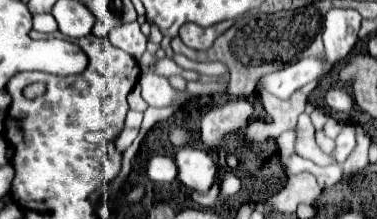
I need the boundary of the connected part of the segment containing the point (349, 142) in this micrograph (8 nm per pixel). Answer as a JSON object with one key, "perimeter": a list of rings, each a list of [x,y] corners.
{"perimeter":[[[347,125],[347,127],[339,133],[339,137],[337,137],[337,149],[335,149],[333,157],[335,157],[339,163],[343,163],[343,161],[349,157],[349,153],[353,151],[353,147],[355,147],[355,129],[353,129],[351,125]]]}

